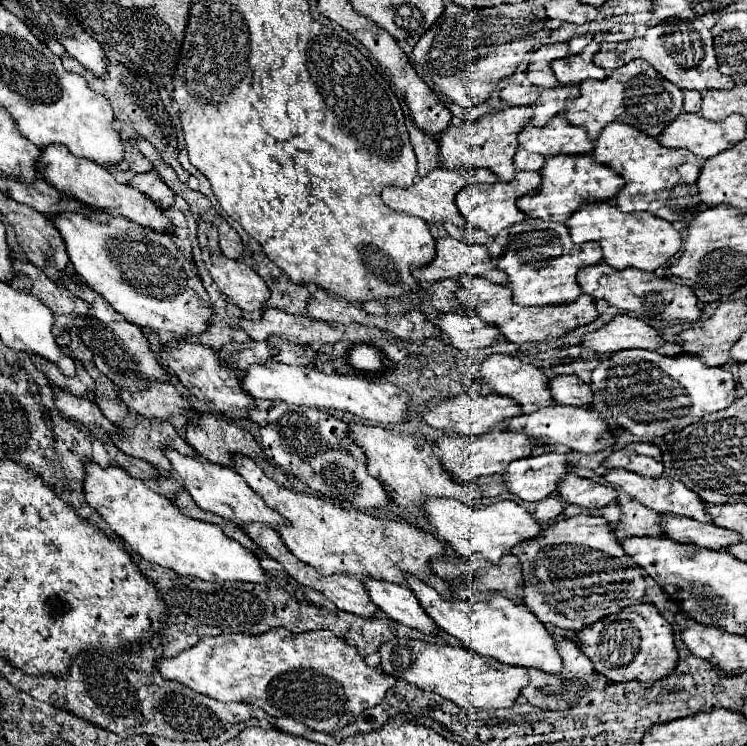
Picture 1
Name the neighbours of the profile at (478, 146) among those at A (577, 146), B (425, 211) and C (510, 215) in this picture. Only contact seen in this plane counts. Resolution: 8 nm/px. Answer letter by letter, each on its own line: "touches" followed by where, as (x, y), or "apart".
A: touches (517, 135)
B: touches (473, 167)
C: touches (509, 180)

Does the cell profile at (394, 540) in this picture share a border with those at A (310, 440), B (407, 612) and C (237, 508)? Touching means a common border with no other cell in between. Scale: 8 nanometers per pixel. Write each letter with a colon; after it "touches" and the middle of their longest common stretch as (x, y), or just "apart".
A: touches (345, 507)
B: touches (383, 580)
C: touches (261, 497)

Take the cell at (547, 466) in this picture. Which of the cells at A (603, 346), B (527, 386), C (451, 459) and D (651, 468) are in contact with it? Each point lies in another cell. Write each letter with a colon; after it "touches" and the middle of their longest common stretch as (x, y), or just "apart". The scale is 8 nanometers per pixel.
A: apart
B: apart
C: touches (512, 461)
D: apart

